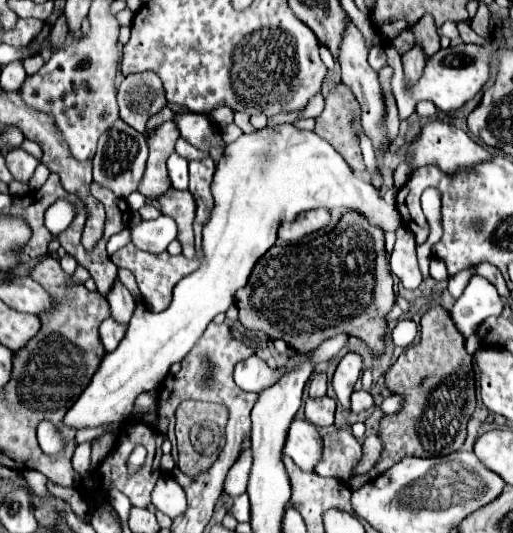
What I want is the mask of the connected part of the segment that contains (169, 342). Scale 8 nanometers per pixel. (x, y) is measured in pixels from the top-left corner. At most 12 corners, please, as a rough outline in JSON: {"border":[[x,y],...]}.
{"border":[[291,124],[223,148],[203,262],[137,304],[63,418],[123,422],[235,300],[281,222],[395,206]]}

